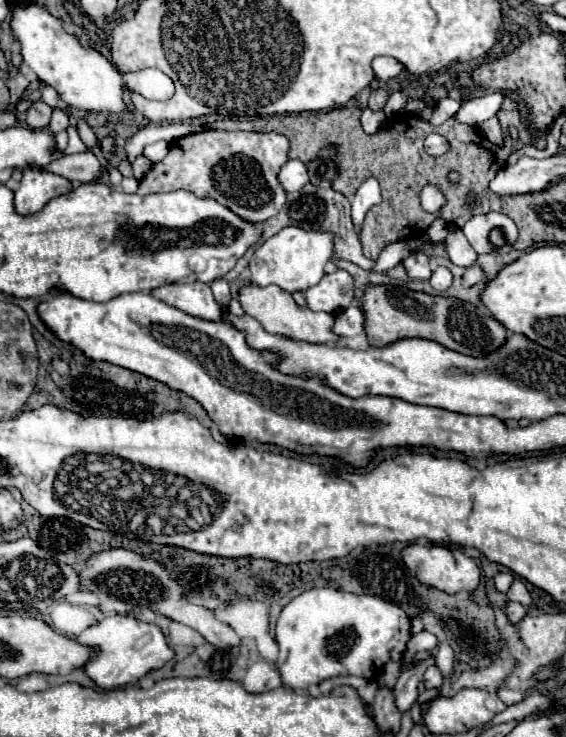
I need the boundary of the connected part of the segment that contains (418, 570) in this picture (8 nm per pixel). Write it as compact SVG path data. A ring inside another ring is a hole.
M410 543L408 547L402 549L402 561L408 567L408 571L424 585L436 587L446 593L456 593L456 591L474 591L480 581L480 569L478 565L462 553L462 567L456 565L456 559L452 555L450 547L442 545L420 545L420 543Z

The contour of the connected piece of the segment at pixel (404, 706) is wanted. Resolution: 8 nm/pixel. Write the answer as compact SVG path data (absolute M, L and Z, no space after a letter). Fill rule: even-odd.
M426 659L416 663L410 671L404 671L394 685L394 697L396 697L396 707L400 713L408 711L410 705L418 699L418 683L422 679L422 673L426 671L428 665L434 665L434 659Z

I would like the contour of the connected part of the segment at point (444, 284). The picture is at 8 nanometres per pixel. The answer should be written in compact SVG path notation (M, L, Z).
M436 267L432 277L430 277L430 283L432 283L434 289L446 291L452 285L452 273L446 267Z

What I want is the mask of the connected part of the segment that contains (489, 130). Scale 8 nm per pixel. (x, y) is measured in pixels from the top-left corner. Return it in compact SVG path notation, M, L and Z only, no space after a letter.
M494 117L494 119L490 119L490 121L484 121L478 129L480 129L480 133L482 133L488 141L492 141L492 143L496 143L496 145L500 145L500 143L502 143L500 123L498 123L498 119L496 119L496 117Z

